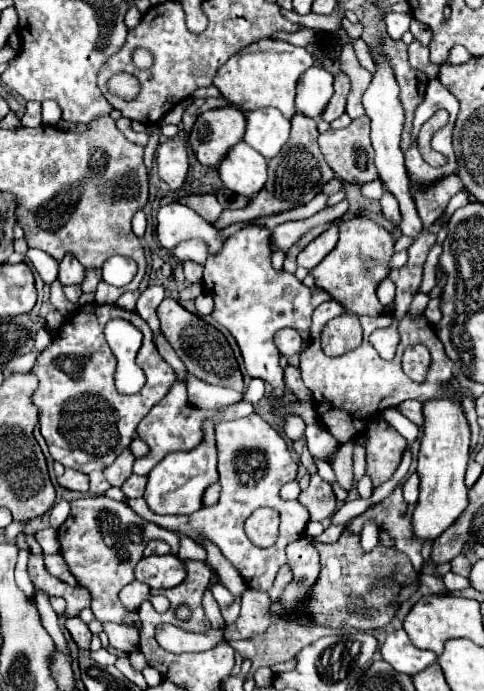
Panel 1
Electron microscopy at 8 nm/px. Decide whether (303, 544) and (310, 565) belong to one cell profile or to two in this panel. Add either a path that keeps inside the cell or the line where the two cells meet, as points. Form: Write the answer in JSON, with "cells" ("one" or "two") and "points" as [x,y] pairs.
{"cells":"one","points":[[311,553]]}

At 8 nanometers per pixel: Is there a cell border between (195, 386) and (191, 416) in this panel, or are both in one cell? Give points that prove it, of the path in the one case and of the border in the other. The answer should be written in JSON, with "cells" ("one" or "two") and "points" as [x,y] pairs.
{"cells":"two","points":[[187,385],[189,402],[194,407],[199,407],[200,409],[215,411],[241,402]]}

